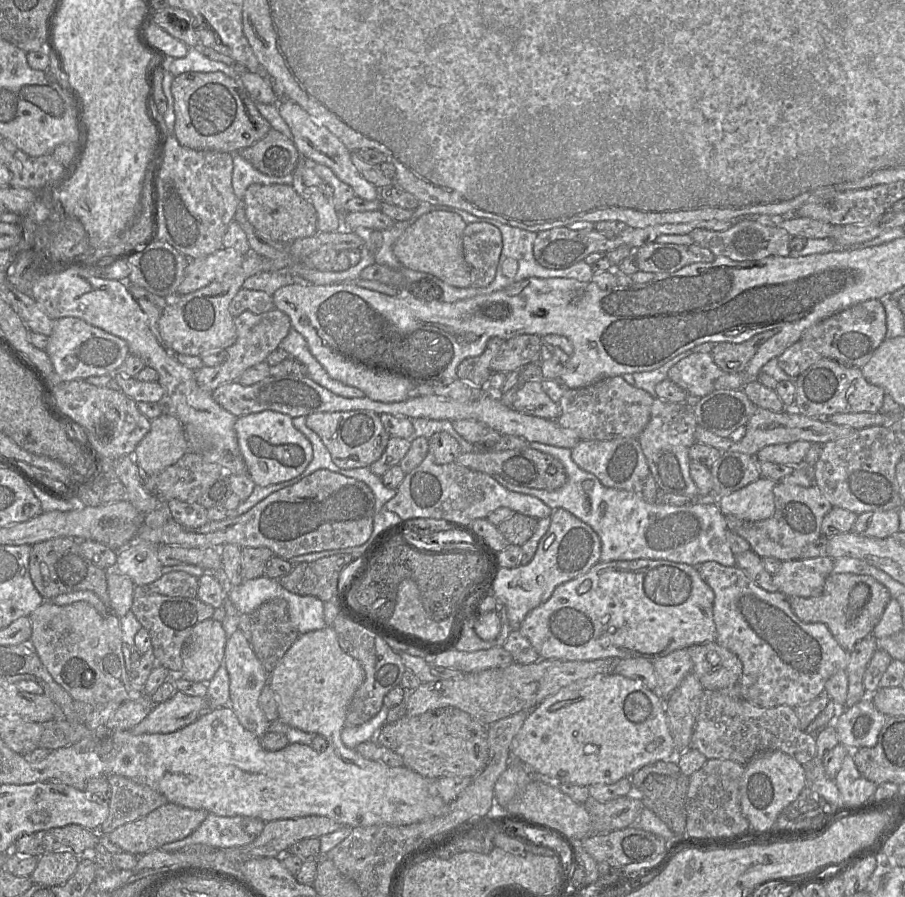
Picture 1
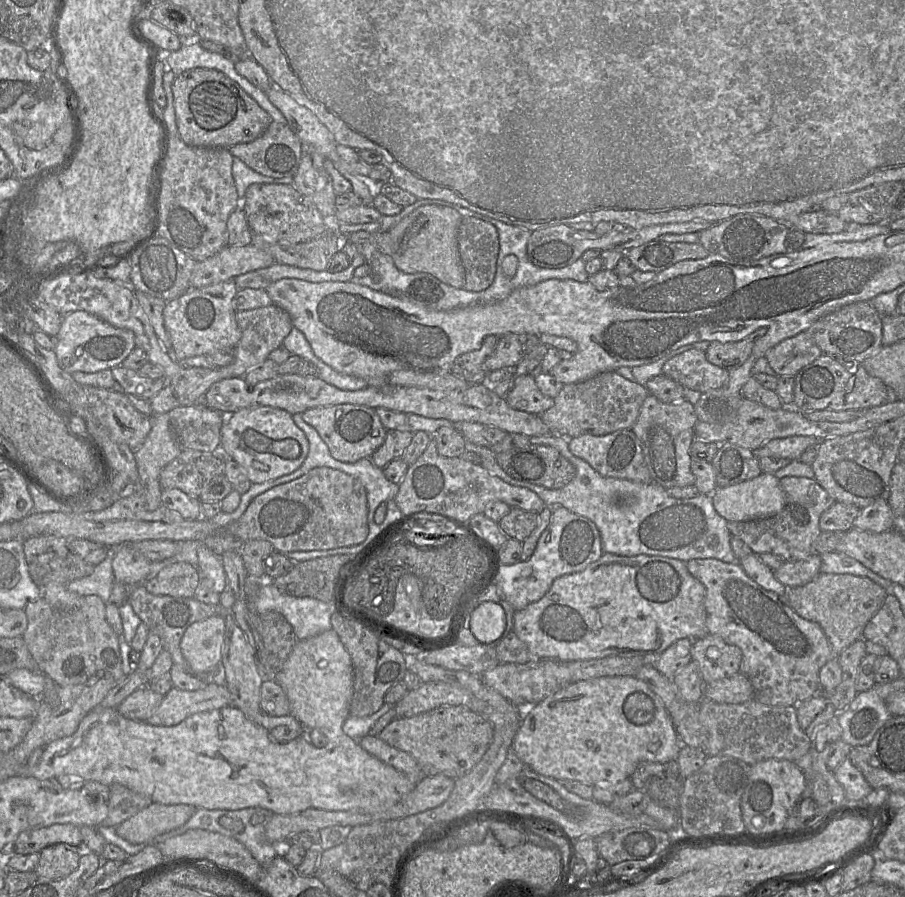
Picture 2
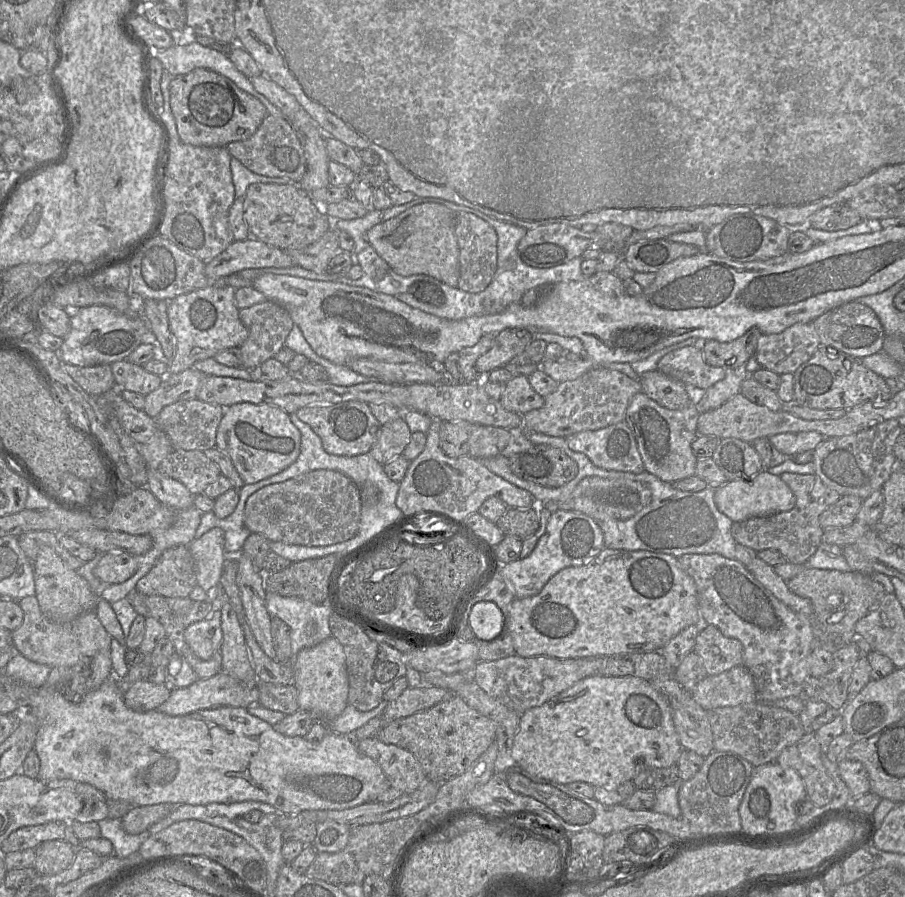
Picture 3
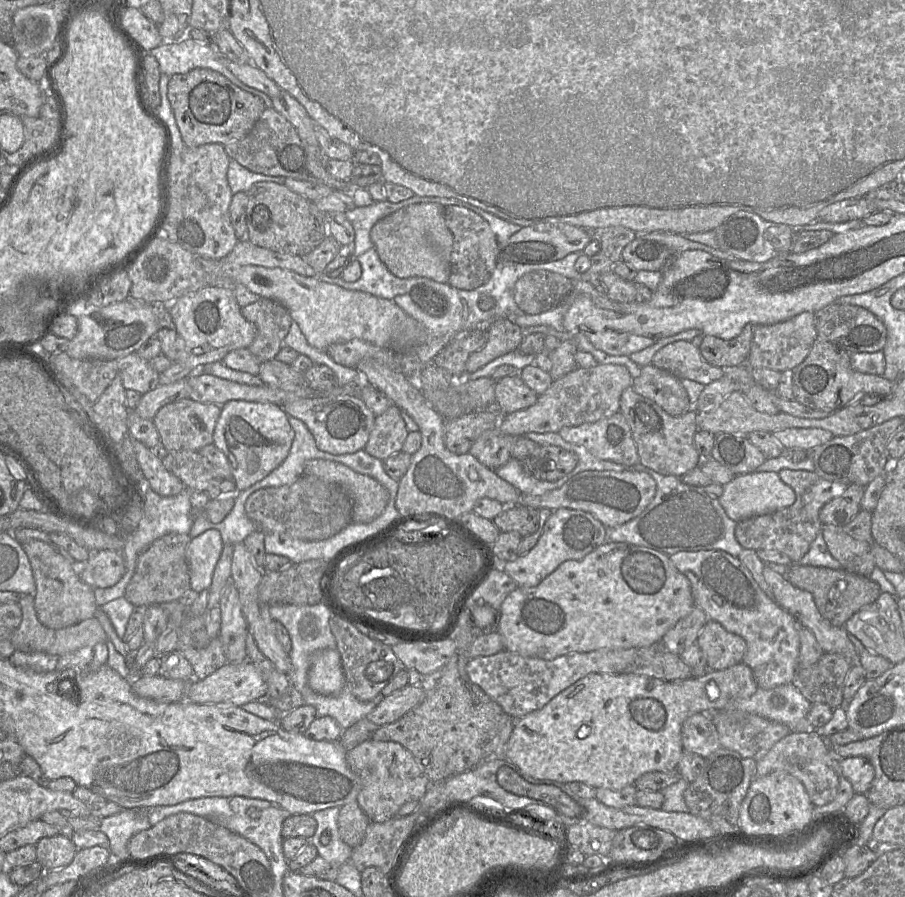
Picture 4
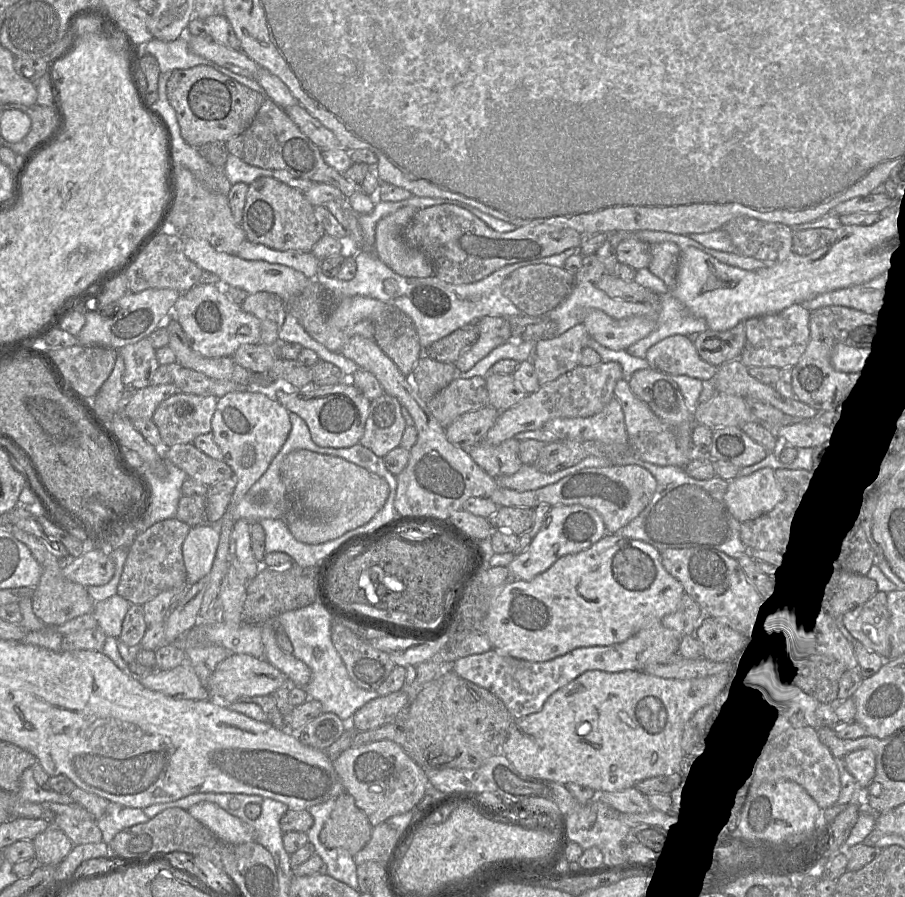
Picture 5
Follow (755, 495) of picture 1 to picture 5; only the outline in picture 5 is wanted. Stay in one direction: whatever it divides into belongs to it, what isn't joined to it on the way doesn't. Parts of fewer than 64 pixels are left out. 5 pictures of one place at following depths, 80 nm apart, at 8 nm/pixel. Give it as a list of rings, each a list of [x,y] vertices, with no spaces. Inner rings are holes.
[[[765,467],[730,481],[724,500],[733,517],[743,523],[768,513],[782,497],[775,470]]]

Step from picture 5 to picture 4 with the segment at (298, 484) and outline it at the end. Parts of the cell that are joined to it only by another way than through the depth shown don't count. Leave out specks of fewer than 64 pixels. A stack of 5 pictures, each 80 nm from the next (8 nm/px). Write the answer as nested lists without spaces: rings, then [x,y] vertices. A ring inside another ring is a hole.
[[[325,459],[309,460],[305,464],[303,475],[312,475],[345,488],[353,499],[352,523],[373,521],[383,512],[389,501],[389,492],[380,482],[370,476],[357,473],[342,463]]]

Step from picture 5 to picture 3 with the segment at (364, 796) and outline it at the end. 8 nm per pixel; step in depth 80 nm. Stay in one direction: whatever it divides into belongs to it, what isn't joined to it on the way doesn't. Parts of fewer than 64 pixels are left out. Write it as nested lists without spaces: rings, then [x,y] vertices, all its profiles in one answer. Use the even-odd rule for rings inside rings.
[[[376,737],[356,743],[362,754],[381,767],[388,780],[388,789],[377,796],[377,802],[391,802],[415,791],[427,781],[420,763],[408,750],[385,744]]]

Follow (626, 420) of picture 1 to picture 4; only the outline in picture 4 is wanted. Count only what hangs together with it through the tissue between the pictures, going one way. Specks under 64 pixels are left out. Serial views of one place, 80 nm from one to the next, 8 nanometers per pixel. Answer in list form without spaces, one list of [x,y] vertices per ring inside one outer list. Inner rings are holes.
[[[597,364],[588,368],[576,367],[552,382],[551,386],[538,396],[536,403],[526,409],[502,414],[497,429],[515,437],[529,432],[559,432],[564,427],[579,426],[597,422],[620,411],[622,392],[632,387],[633,377],[627,368],[617,364]]]

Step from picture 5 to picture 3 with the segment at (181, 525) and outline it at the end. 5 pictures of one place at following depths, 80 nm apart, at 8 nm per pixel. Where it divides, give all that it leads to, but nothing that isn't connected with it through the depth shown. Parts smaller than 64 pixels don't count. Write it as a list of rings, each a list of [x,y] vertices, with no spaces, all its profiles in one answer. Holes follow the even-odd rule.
[[[187,545],[165,550],[150,571],[138,580],[135,591],[149,596],[189,597],[197,586],[195,565]]]

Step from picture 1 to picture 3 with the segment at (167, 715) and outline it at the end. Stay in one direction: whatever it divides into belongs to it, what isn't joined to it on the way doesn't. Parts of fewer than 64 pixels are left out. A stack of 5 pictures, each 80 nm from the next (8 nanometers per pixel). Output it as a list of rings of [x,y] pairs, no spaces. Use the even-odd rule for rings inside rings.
[[[224,671],[207,678],[197,679],[193,684],[184,688],[173,688],[169,698],[157,709],[169,716],[183,716],[199,710],[217,708],[222,706],[243,707],[258,704],[258,686],[247,686],[241,681],[228,675]]]

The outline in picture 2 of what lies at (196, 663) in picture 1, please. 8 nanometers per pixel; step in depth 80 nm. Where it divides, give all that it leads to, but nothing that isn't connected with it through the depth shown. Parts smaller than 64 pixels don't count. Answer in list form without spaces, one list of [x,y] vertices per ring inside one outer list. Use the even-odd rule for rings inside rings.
[[[217,613],[205,620],[194,622],[186,629],[180,648],[192,674],[207,672],[220,663],[224,630],[224,616]]]

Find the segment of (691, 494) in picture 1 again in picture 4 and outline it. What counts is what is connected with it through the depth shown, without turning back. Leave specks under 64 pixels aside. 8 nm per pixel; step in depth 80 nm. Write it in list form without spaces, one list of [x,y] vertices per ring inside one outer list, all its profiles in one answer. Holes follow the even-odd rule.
[[[628,387],[620,397],[620,412],[630,427],[640,463],[645,467],[662,475],[681,477],[700,465],[701,457],[694,445],[694,435],[698,430],[695,409],[671,416],[655,402]]]

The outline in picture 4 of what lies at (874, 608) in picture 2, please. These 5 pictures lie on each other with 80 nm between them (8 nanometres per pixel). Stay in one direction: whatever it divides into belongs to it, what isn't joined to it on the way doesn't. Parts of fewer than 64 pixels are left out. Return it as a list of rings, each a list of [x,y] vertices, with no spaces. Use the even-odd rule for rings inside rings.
[[[791,564],[785,577],[793,586],[809,592],[822,617],[837,627],[844,627],[850,617],[861,608],[873,603],[882,593],[878,583],[870,580],[869,577],[843,569],[833,570],[825,567]]]

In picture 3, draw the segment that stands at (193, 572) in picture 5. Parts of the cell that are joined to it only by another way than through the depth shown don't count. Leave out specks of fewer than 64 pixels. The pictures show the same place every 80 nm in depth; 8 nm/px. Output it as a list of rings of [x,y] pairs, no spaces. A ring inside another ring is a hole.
[[[219,528],[207,531],[194,539],[188,549],[195,565],[197,585],[206,592],[219,586],[226,562],[223,531]]]

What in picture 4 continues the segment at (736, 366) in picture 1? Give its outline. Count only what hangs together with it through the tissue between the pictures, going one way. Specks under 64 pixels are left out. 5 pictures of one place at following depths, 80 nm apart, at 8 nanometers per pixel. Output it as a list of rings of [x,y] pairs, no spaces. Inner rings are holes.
[[[747,324],[738,336],[729,340],[704,335],[699,346],[701,356],[710,365],[721,368],[746,364],[755,325],[758,324]]]

